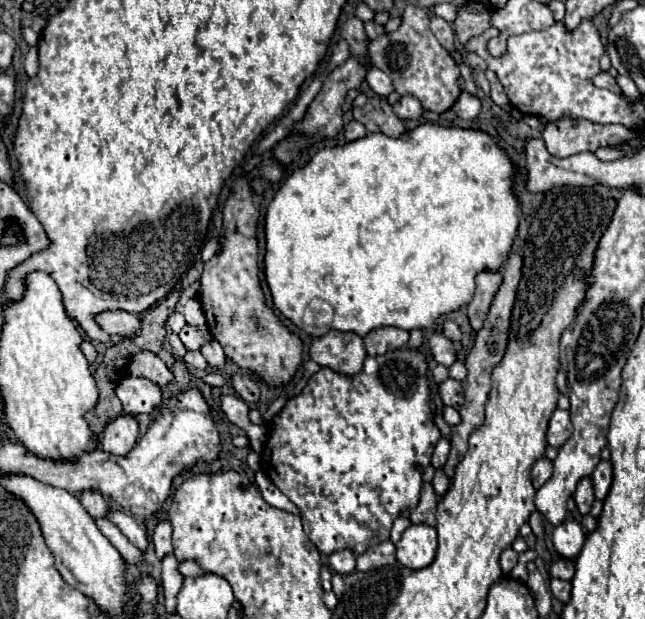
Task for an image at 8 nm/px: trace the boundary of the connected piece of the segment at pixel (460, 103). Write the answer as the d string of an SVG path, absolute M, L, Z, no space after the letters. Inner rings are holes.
M462 92L460 98L456 100L456 104L454 104L452 108L454 108L454 112L458 114L458 118L462 118L462 120L472 120L472 118L476 118L478 112L480 112L480 100L478 100L476 96L470 96L470 94Z

